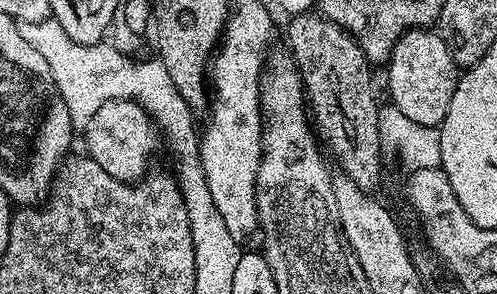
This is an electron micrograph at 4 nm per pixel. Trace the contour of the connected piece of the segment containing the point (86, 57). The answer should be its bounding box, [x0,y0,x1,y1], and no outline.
[19,17,200,167]

